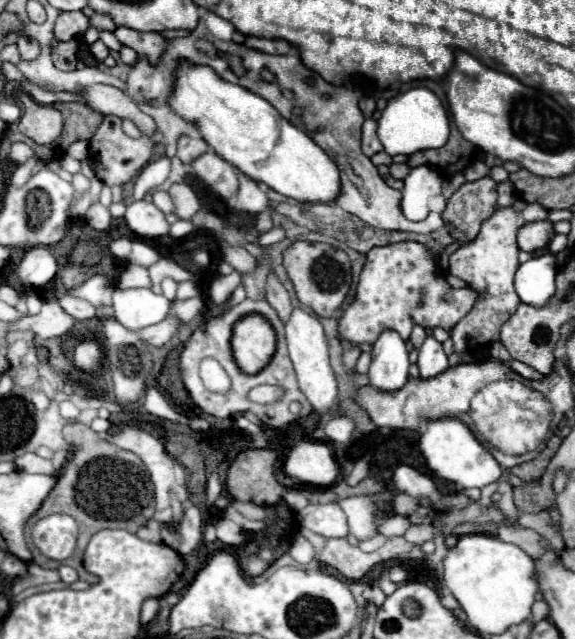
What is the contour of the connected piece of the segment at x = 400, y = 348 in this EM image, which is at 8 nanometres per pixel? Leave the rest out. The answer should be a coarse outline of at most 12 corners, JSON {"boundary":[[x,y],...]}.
{"boundary":[[388,330],[372,348],[370,386],[398,392],[408,382],[404,340]]}

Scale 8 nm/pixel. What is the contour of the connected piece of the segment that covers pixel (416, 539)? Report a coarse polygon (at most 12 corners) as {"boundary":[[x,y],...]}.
{"boundary":[[428,524],[410,526],[404,538],[412,544],[434,538]]}

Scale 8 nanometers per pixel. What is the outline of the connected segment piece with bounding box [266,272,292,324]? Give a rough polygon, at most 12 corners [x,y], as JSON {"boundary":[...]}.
{"boundary":[[272,272],[266,282],[266,300],[286,324],[292,312],[286,288]]}

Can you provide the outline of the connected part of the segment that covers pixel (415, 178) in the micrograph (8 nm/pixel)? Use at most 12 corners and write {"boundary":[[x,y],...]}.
{"boundary":[[416,166],[404,178],[402,214],[428,216],[430,198],[442,192],[432,166]]}

